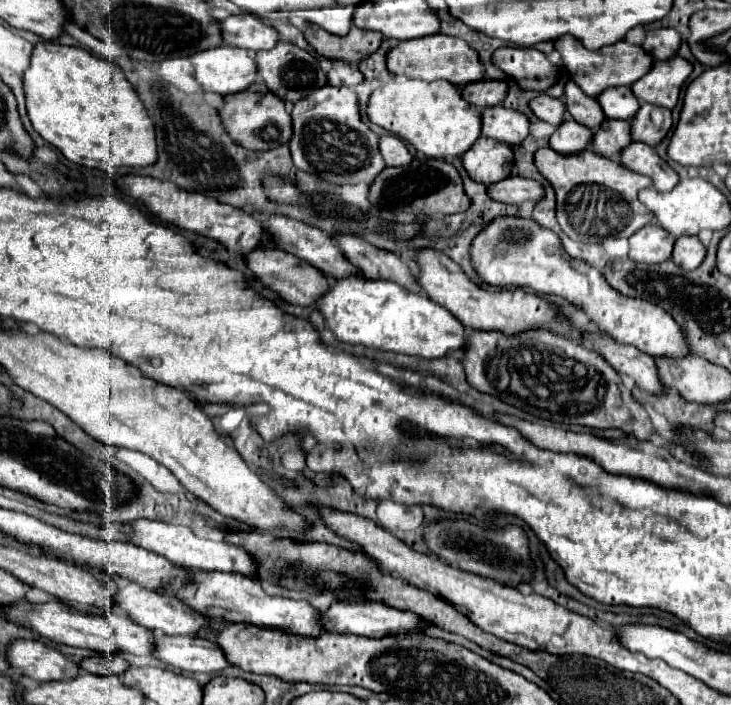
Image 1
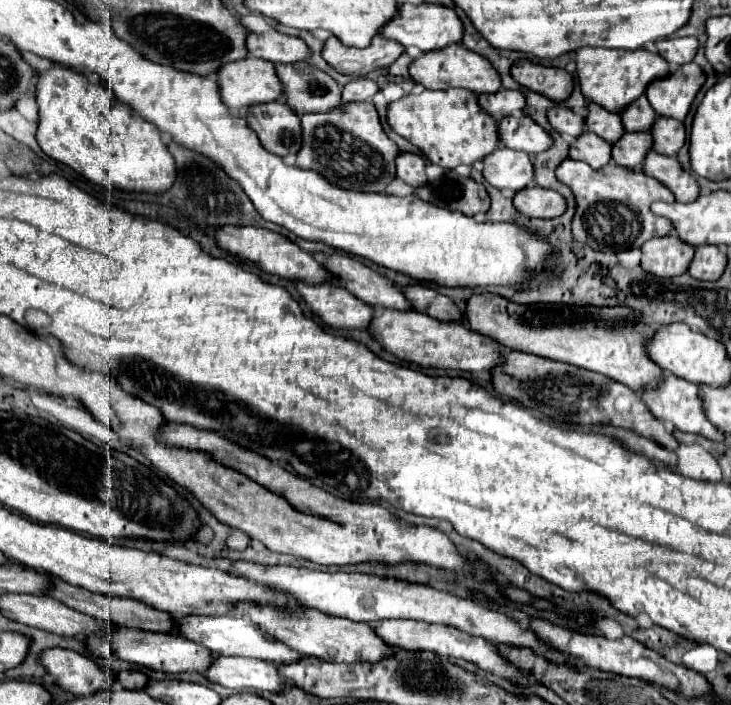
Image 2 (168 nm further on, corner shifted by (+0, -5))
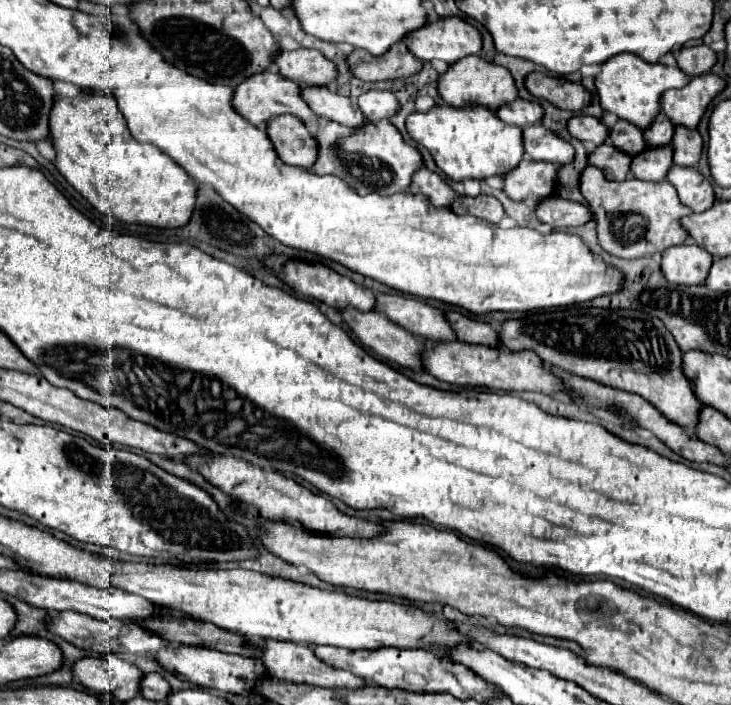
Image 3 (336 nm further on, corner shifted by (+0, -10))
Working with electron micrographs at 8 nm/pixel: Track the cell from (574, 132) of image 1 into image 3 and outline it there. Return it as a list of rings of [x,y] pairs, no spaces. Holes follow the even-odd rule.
[[[601,144],[595,152],[589,154],[589,164],[601,168],[607,180],[625,180],[629,174],[629,156],[621,152],[619,148],[613,148],[613,144]]]

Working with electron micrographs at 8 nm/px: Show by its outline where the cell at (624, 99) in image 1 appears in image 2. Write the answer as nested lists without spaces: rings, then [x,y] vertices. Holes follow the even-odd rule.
[[[643,95],[635,103],[631,103],[625,111],[621,111],[621,119],[627,131],[651,131],[657,113],[653,111],[653,107],[649,109],[649,101]]]

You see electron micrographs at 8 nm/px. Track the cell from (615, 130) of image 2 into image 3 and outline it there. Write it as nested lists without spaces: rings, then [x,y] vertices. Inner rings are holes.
[[[617,120],[615,126],[611,126],[609,140],[613,146],[627,152],[629,156],[633,156],[633,152],[641,152],[641,148],[647,146],[641,136],[641,128],[629,124],[627,120]]]

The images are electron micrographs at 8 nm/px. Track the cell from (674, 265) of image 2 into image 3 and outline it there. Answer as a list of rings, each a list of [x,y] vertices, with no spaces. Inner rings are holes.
[[[693,242],[671,246],[661,254],[661,272],[671,284],[701,284],[709,264],[713,264],[713,256]]]

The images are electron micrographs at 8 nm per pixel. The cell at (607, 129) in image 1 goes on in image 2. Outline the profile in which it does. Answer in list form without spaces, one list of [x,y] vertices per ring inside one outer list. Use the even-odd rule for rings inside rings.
[[[625,133],[613,145],[613,161],[629,169],[641,167],[645,155],[653,149],[653,135],[649,133]]]

